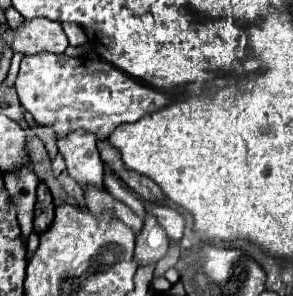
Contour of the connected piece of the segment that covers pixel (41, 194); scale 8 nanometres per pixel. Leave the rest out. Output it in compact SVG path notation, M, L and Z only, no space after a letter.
M40 183L38 185L38 197L36 197L36 217L34 217L34 229L36 233L42 233L48 229L48 225L54 219L54 203L50 189Z

